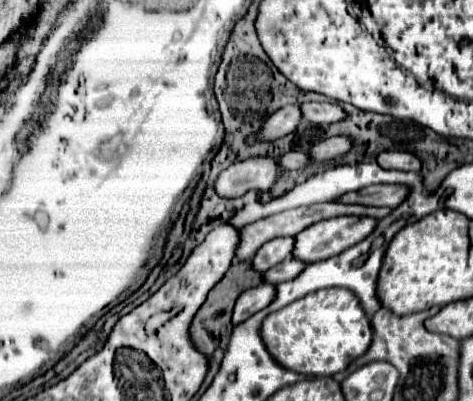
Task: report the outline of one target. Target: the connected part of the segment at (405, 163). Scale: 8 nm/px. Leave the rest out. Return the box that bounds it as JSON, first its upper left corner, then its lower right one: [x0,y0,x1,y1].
[377,151,421,171]

